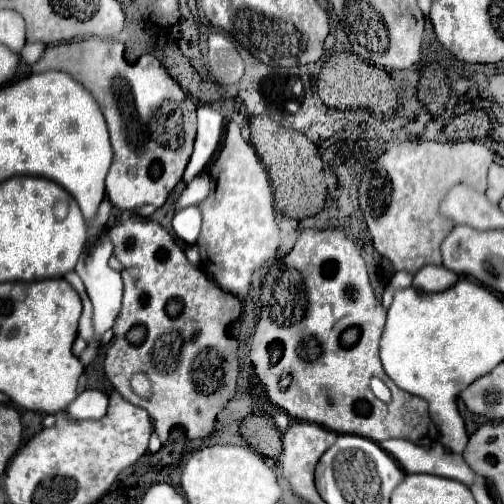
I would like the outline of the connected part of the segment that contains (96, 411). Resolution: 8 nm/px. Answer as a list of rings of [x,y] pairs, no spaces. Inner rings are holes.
[[[84,389],[68,407],[66,413],[74,419],[102,419],[108,409],[108,395],[98,389]]]

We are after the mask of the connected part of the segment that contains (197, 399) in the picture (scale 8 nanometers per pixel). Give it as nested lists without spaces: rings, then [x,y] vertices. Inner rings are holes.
[[[132,215],[128,221],[114,225],[108,229],[108,239],[114,245],[114,255],[122,263],[122,281],[124,281],[124,299],[122,311],[116,317],[112,327],[114,339],[106,351],[106,377],[114,385],[114,389],[130,403],[146,409],[154,421],[154,429],[162,443],[168,441],[172,427],[184,427],[188,439],[204,439],[214,429],[214,419],[218,411],[232,399],[236,389],[236,375],[238,375],[238,343],[228,333],[230,323],[236,321],[242,313],[242,303],[232,293],[218,289],[218,285],[206,277],[204,271],[194,267],[184,251],[174,243],[174,239],[146,217]],[[128,267],[138,269],[138,279],[128,273]],[[178,301],[180,311],[176,315],[168,313],[168,303]],[[138,371],[144,371],[152,381],[152,397],[142,399],[130,387],[130,377]],[[178,401],[178,419],[166,419],[166,405],[176,405]]]

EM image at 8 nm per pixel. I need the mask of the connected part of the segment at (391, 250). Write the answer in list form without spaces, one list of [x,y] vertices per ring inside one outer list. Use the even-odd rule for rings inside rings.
[[[404,141],[384,149],[378,159],[360,175],[358,181],[358,201],[362,217],[368,225],[368,231],[374,241],[374,249],[392,261],[394,271],[418,273],[424,265],[442,265],[440,243],[454,227],[452,221],[438,215],[440,199],[456,183],[468,183],[478,191],[486,191],[486,173],[492,165],[492,151],[480,141],[458,141],[458,143],[438,143],[438,141]],[[382,201],[388,201],[382,213]]]

